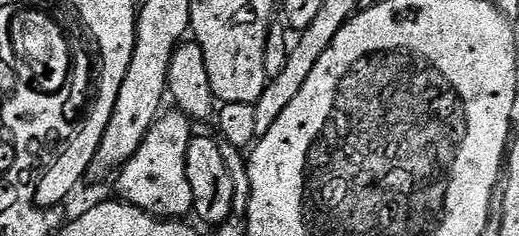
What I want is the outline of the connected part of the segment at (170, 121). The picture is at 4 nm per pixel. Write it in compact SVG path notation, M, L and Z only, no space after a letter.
M180 111L164 112L151 125L151 130L145 135L141 147L137 147L137 155L129 159L122 169L118 170L119 193L118 200L126 201L128 205L136 205L138 209L144 209L160 219L183 219L186 213L190 214L195 208L193 203L193 187L189 187L189 175L187 174L187 156L189 145L193 136L193 121Z

